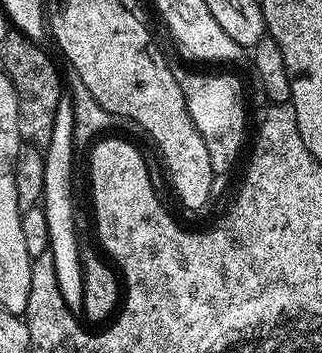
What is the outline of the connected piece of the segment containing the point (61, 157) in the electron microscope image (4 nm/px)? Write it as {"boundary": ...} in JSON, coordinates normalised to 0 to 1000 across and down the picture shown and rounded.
{"boundary":[[[205,258],[183,280],[158,397],[137,422],[140,490],[130,584],[140,592],[140,615],[149,629],[152,714],[165,728],[177,805],[186,807],[186,830],[199,841],[202,861],[211,864],[220,884],[242,892],[258,875],[258,773],[245,728],[252,686],[236,660],[230,569],[224,564],[224,479],[230,473],[230,433],[236,433],[227,382],[230,348],[227,275],[217,261]]]}

